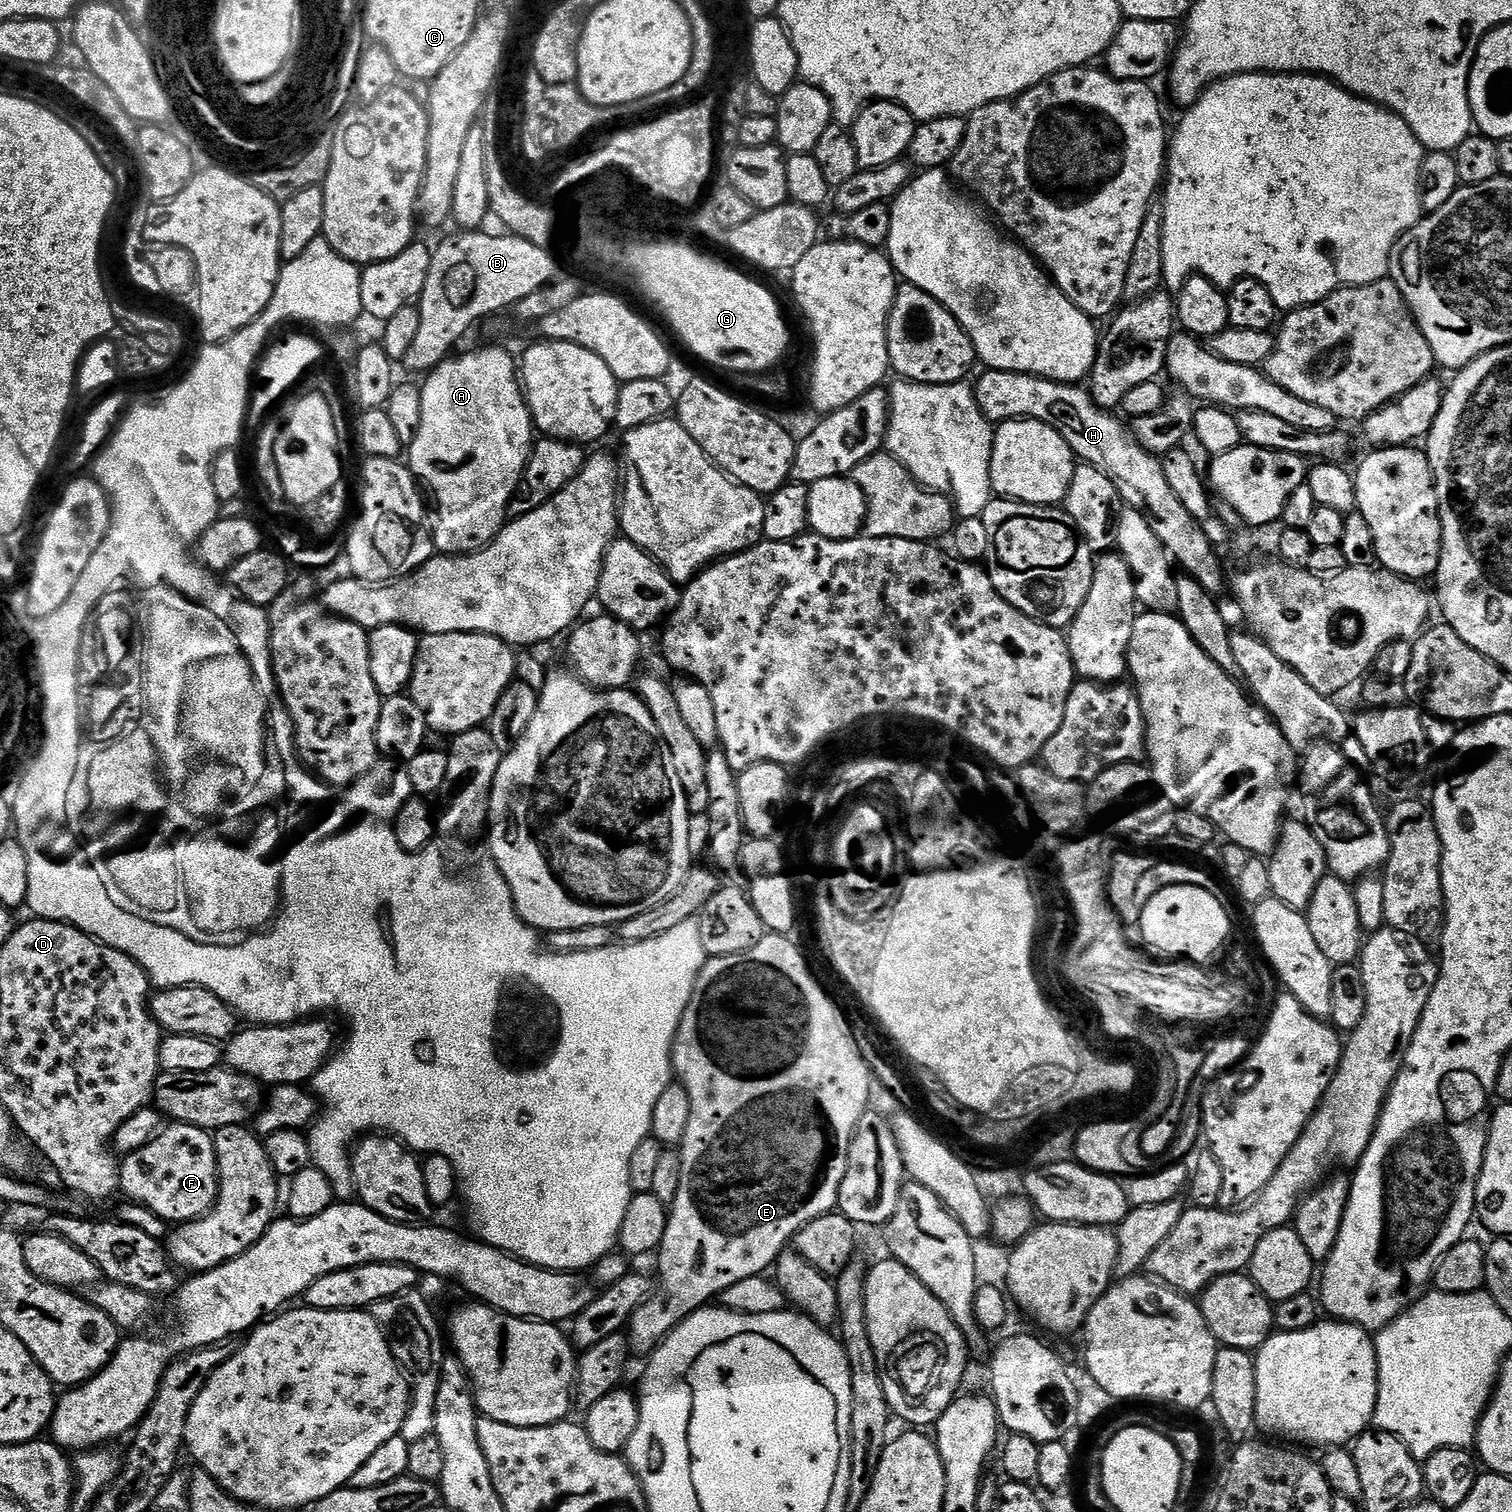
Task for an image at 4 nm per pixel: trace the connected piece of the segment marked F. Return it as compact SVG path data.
M169 1123L149 1144L127 1153L118 1167L119 1191L125 1192L131 1203L146 1206L146 1210L158 1214L165 1222L198 1220L216 1204L220 1185L216 1142L207 1128Z

